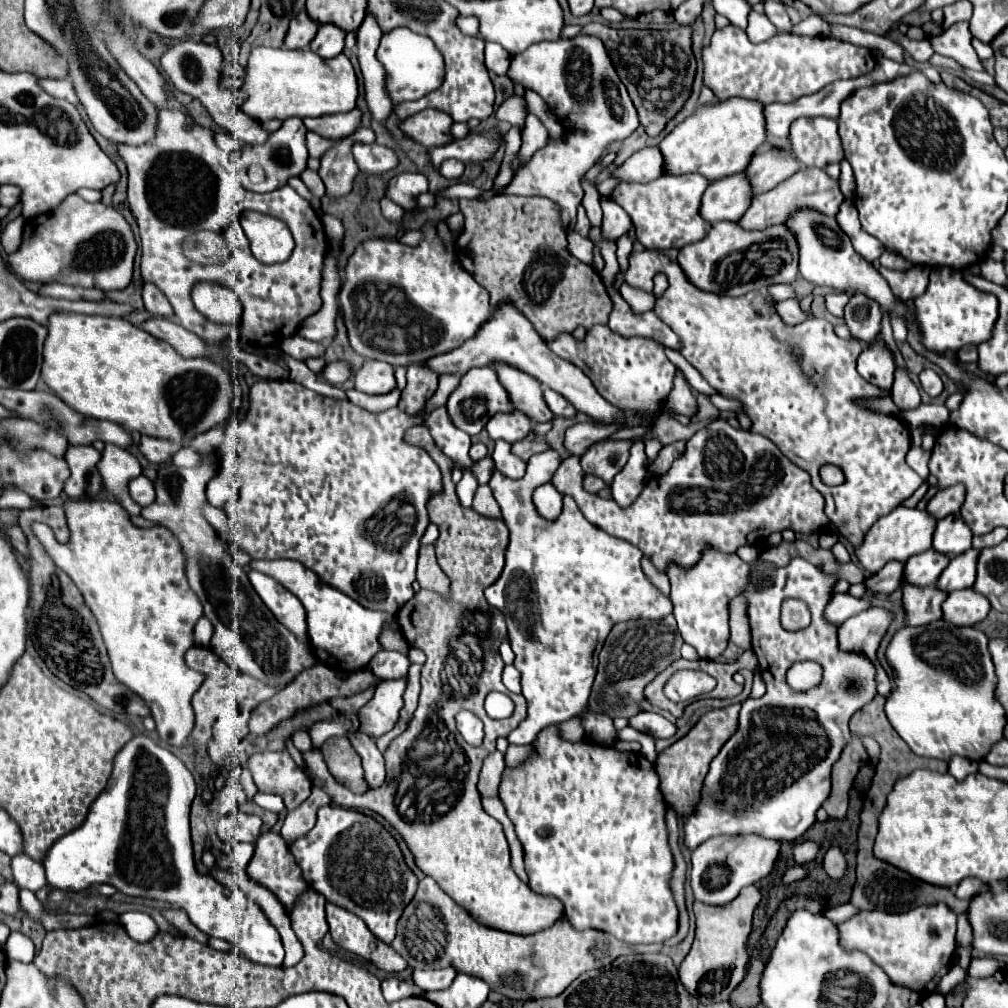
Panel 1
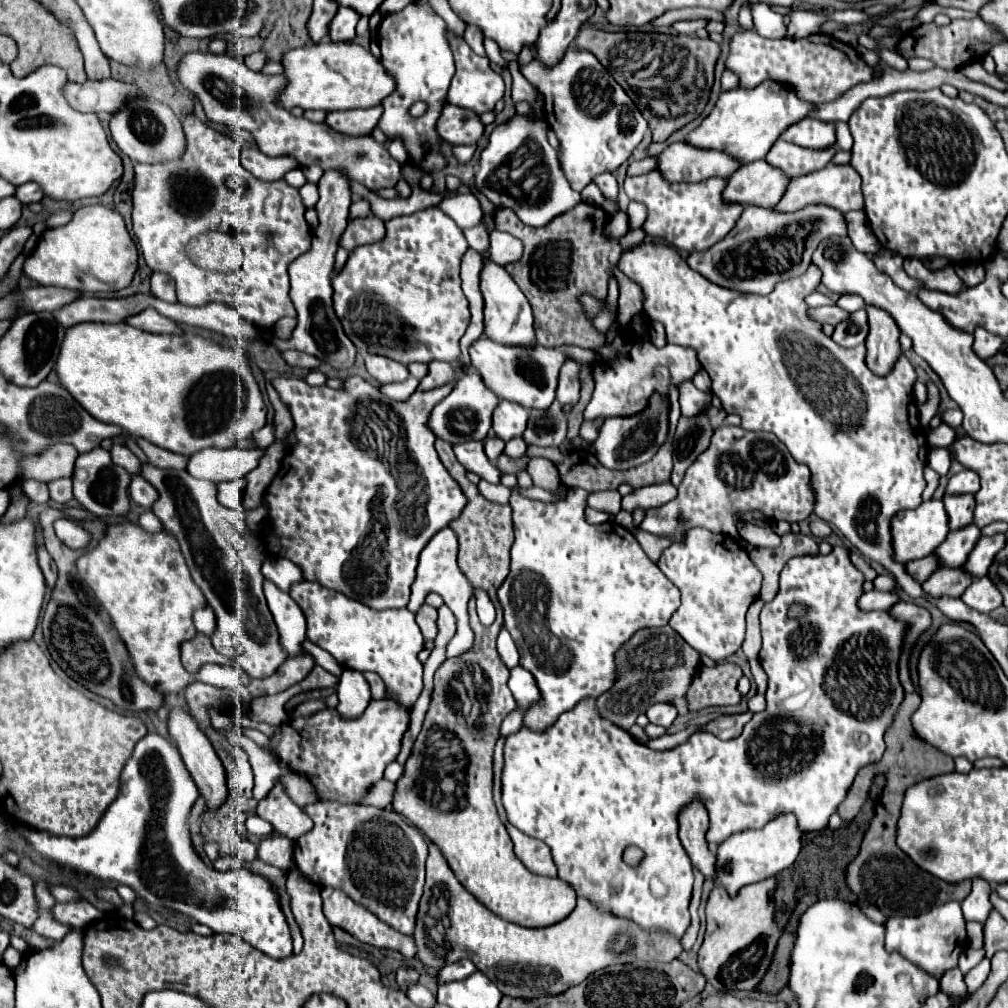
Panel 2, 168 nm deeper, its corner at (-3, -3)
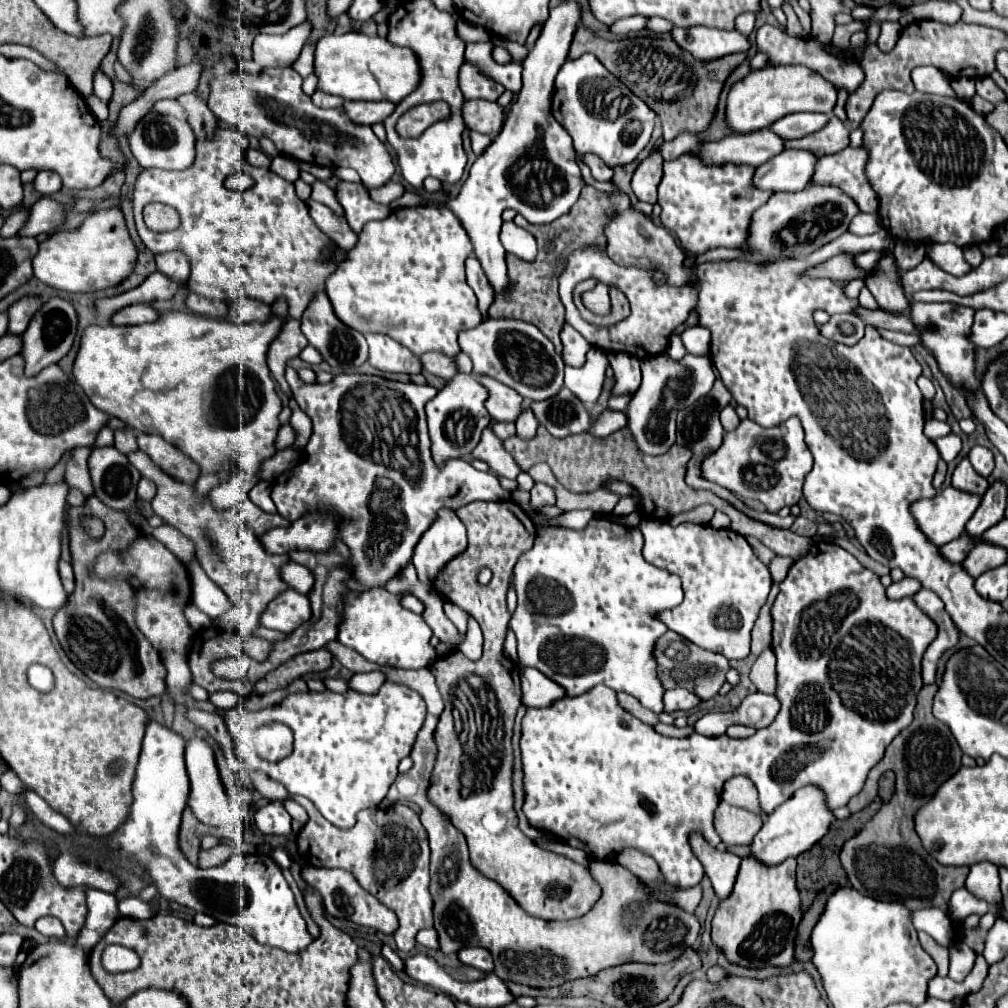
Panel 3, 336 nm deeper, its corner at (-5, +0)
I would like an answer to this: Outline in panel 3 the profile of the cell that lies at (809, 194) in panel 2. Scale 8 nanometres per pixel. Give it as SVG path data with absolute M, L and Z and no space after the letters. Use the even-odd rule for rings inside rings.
M846 148L838 154L822 156L816 164L812 184L832 184L856 200L862 212L878 214L878 198L866 178L866 148Z

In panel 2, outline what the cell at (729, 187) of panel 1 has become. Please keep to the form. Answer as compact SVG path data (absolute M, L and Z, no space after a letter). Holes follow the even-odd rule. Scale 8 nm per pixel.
M764 159L752 161L736 169L736 173L726 179L722 201L744 207L774 207L786 189L786 183L788 177L784 177L780 169L774 169Z

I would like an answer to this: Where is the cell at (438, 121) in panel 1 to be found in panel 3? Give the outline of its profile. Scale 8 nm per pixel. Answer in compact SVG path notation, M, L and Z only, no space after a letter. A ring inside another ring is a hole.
M468 100L464 104L464 122L470 130L498 136L504 124L504 108L492 100Z

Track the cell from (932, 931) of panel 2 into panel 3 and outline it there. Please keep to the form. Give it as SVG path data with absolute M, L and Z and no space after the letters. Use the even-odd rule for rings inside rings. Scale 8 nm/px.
M958 888L948 904L948 914L954 926L960 926L968 914L986 914L988 910L990 910L988 902L974 898L974 894L970 894L966 888Z

